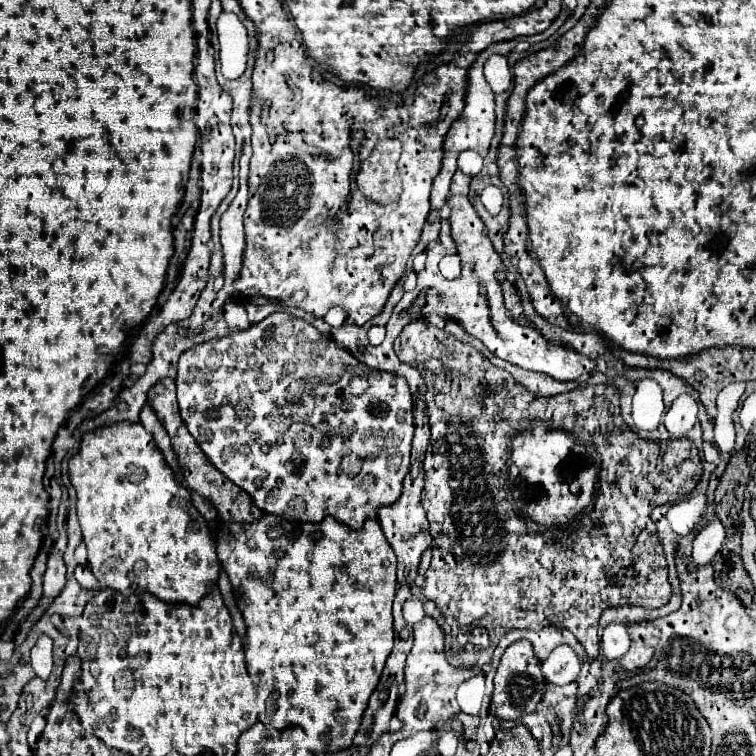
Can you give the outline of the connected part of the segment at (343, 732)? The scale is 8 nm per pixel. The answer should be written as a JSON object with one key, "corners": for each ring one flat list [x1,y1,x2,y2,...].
{"corners":[[264,513,260,521,254,523,226,523,224,529,216,535,216,549,218,559,222,567,226,569,236,605,244,617,246,623,246,643,244,643,244,661,246,671,254,681,256,687,256,703,258,703,258,719,266,725,272,725,274,729,286,729,292,725,300,725,306,733,306,737,312,741,310,749,316,755,340,751,352,745,352,739,360,727,362,713,366,709,368,697,378,685,380,673,384,669,384,663,392,651,394,643,394,631,392,631,392,601,396,593,396,555,386,541,380,523,376,519,366,521,362,529,350,529,348,525,342,525,334,521,334,517,324,517,320,523,302,523,302,521,282,521,278,517,272,517]]}

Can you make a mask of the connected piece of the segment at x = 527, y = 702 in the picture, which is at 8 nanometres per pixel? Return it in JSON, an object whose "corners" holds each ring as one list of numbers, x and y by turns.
{"corners":[[520,639,512,645,508,645,508,649,504,651,496,677,494,677,494,695,492,695,492,713,502,717,502,719,510,719,516,721,526,713,536,711,538,701,544,695,544,687,546,679,542,677,540,671,540,661,534,657,534,647,530,645,530,641]]}

